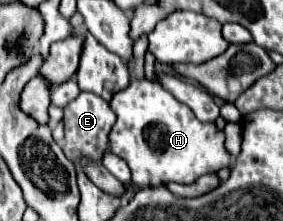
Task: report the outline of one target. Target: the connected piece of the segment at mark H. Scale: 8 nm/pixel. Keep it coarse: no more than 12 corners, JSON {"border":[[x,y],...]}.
{"border":[[149,79],[111,99],[131,183],[231,167],[225,133]]}

